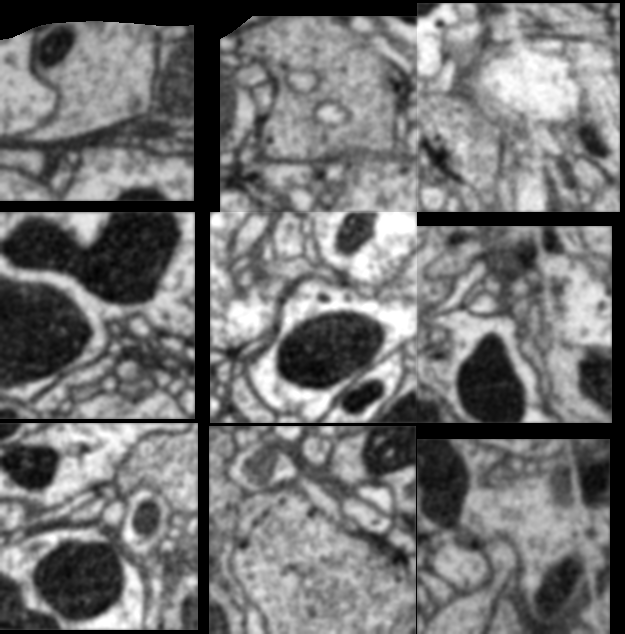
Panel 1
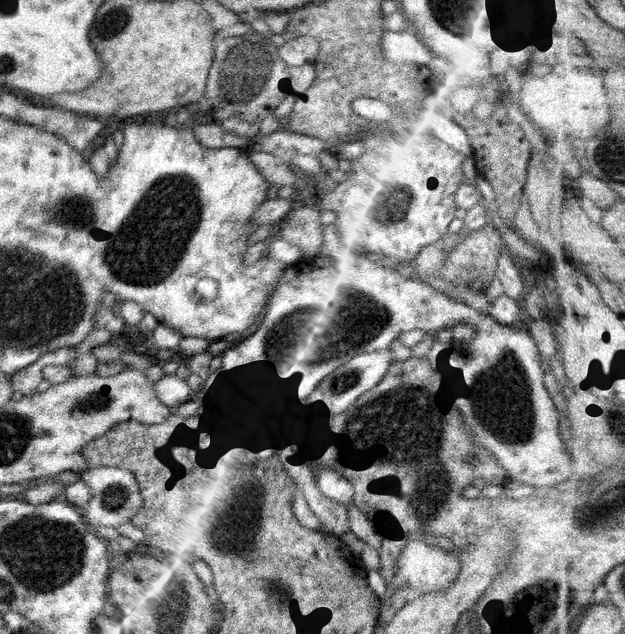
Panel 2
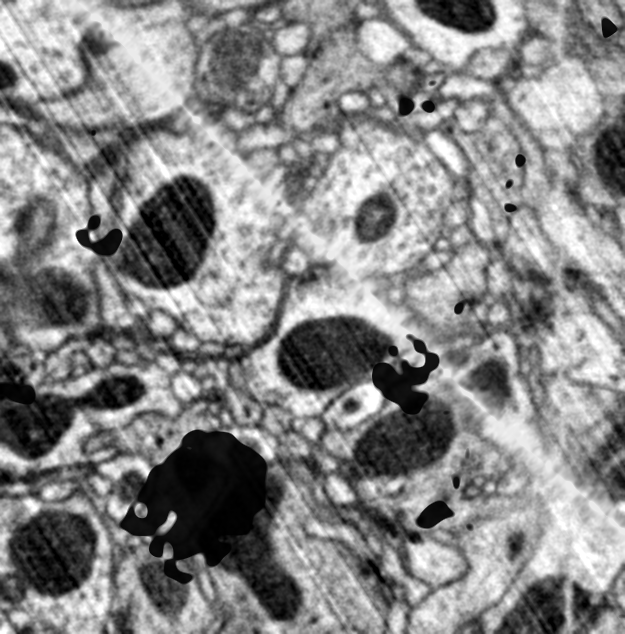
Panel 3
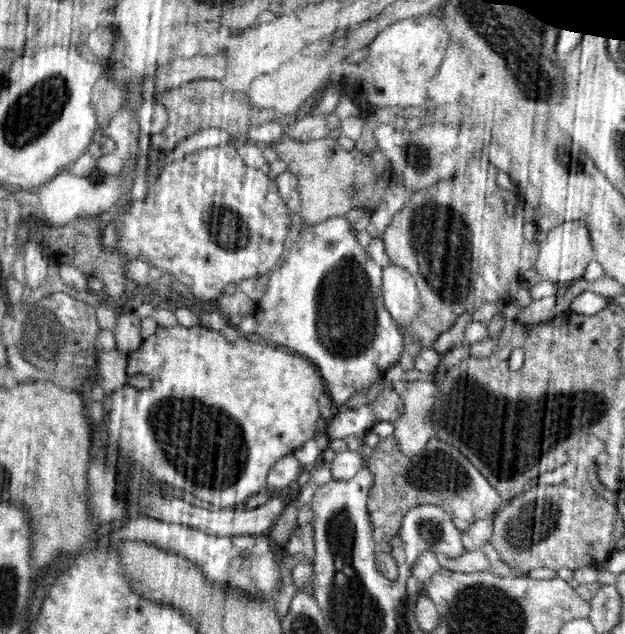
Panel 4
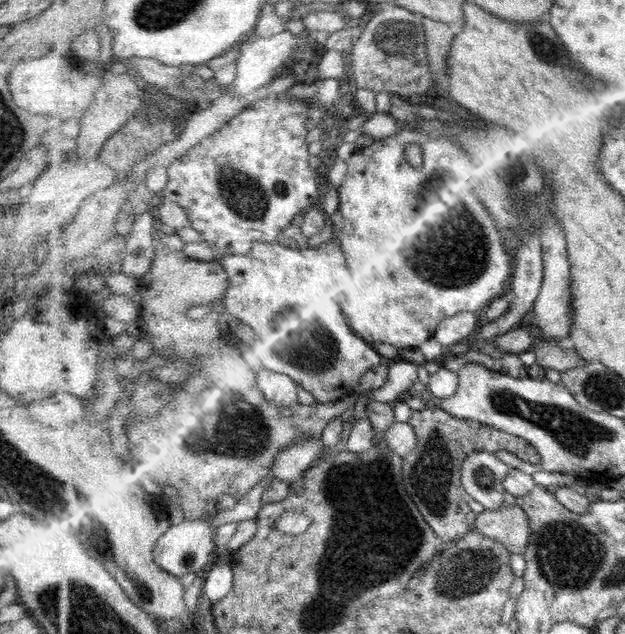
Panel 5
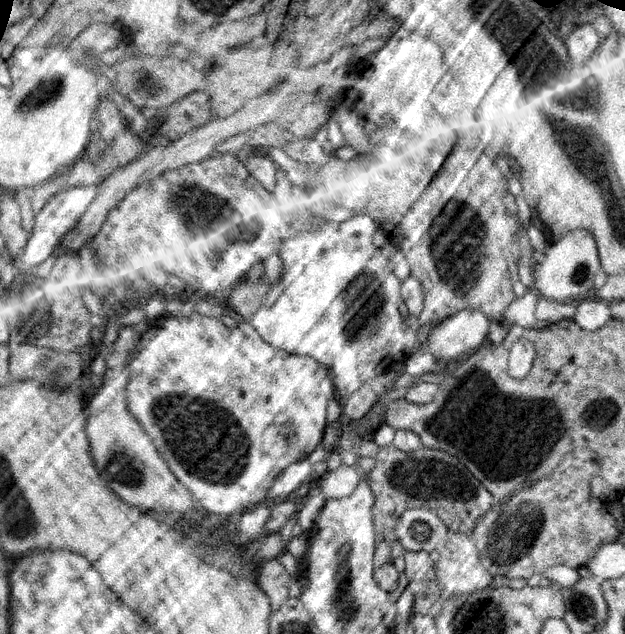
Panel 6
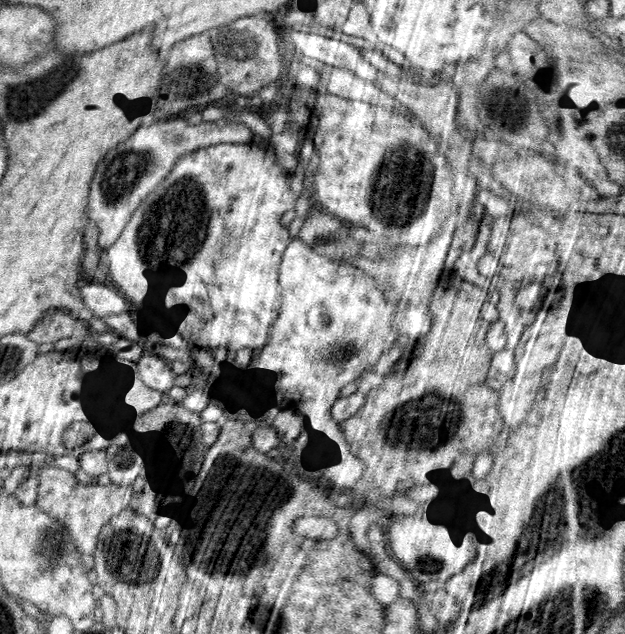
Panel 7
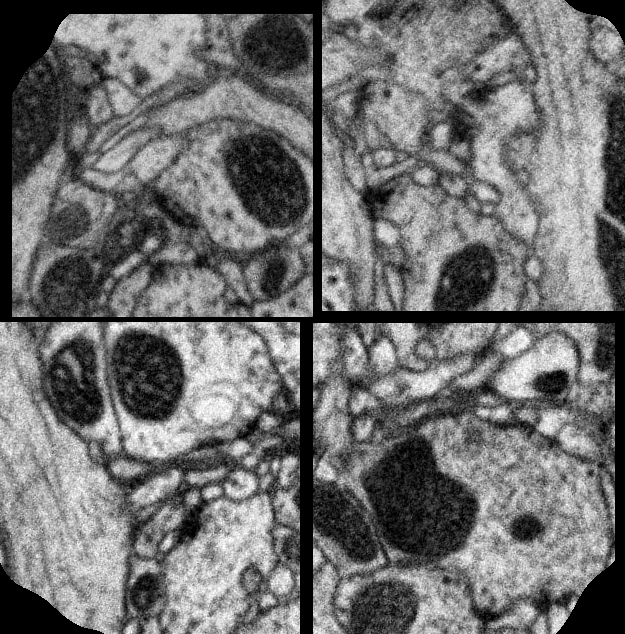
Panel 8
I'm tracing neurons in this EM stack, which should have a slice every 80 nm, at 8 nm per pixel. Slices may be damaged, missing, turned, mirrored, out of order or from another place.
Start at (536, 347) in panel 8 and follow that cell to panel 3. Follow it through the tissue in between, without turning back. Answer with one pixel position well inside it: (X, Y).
(427, 561)

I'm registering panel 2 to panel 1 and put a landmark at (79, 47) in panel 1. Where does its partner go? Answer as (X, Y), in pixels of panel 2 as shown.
(143, 23)

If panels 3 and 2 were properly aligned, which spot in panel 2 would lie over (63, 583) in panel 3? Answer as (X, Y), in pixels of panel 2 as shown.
(51, 583)

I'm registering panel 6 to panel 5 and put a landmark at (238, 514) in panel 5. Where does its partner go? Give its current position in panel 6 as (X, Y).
(529, 309)

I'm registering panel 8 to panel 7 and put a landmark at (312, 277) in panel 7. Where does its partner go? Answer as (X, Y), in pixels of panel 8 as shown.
(289, 312)

